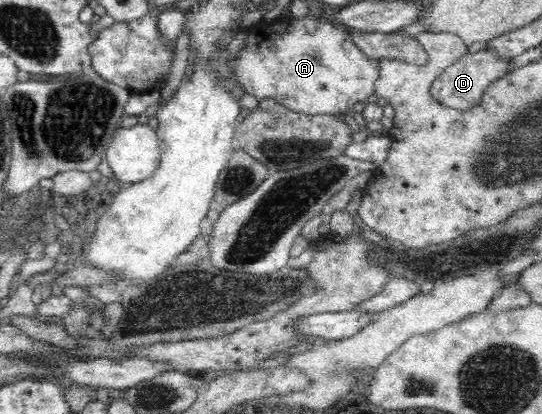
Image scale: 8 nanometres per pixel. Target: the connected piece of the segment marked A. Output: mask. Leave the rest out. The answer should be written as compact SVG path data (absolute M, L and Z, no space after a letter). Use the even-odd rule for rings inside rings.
M280 16L262 22L266 22L266 25L254 25L246 31L249 34L246 51L238 53L230 63L232 77L242 83L244 91L254 95L259 103L264 98L272 98L272 101L278 102L280 106L286 106L298 114L336 116L336 113L353 111L353 105L358 101L366 101L375 92L375 83L379 79L380 66L383 64L379 63L378 59L364 55L359 47L352 43L350 35L344 29L334 27L330 21L320 21L316 17L294 19Z

